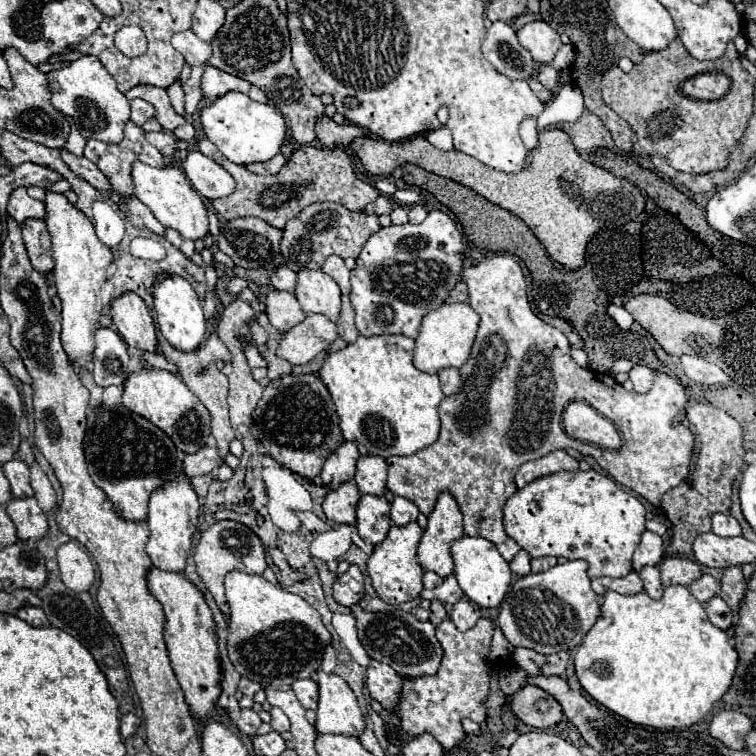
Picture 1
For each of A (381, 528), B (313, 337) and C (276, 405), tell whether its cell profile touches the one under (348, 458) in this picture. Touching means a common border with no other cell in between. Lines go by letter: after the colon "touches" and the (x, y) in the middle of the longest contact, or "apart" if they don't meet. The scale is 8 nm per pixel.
A: apart
B: apart
C: touches (329, 455)

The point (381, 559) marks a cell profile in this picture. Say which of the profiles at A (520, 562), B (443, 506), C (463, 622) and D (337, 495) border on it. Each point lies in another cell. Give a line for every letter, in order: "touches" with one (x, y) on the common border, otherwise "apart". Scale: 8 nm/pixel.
A: apart
B: touches (416, 552)
C: apart
D: apart

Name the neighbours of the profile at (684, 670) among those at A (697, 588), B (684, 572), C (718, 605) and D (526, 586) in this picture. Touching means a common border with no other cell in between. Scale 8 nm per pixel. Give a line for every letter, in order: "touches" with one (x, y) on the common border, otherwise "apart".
A: touches (694, 596)
B: touches (676, 584)
C: touches (712, 623)
D: touches (592, 626)

